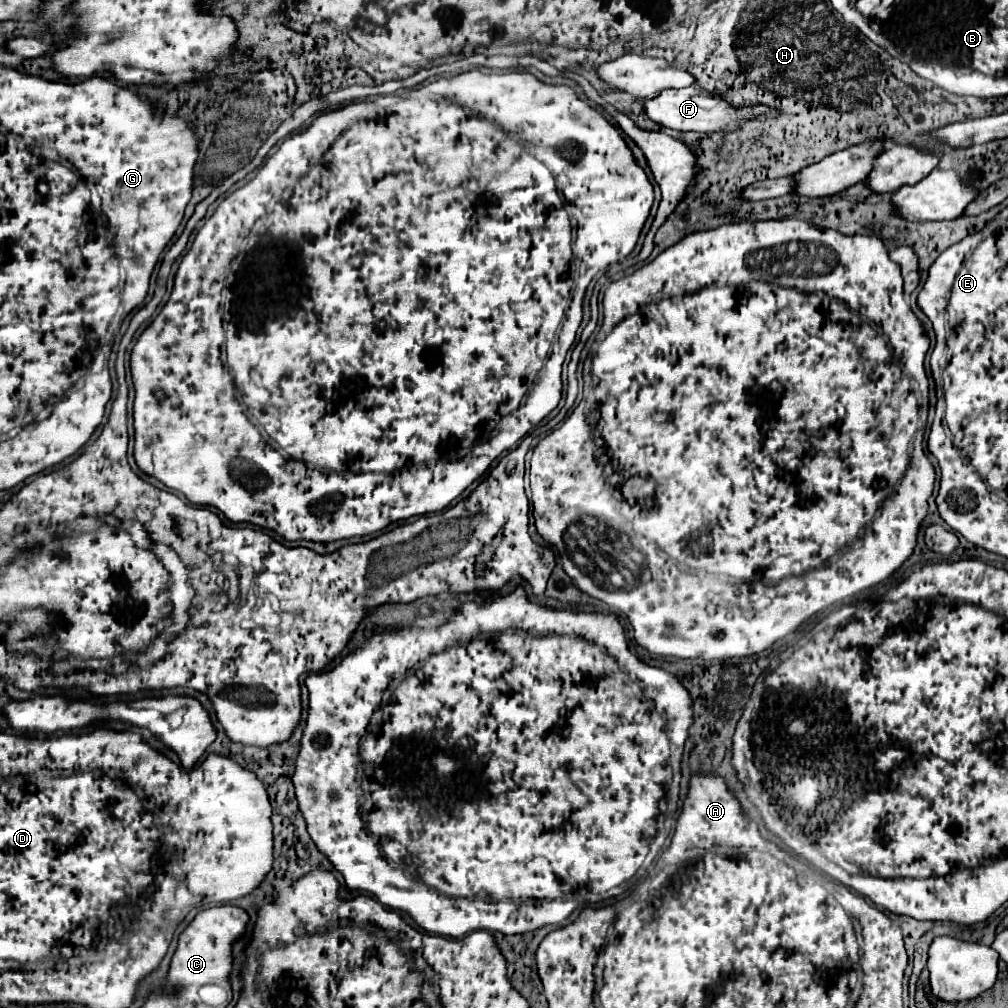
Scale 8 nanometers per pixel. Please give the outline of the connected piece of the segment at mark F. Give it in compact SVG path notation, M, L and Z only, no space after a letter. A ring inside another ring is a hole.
M684 87L684 89L664 89L660 95L648 99L642 103L644 113L658 125L678 129L678 131L698 131L698 133L710 133L710 131L722 131L728 125L734 127L746 119L752 117L764 117L764 115L776 115L774 109L768 107L752 107L752 109L734 109L730 103L722 101L716 93L708 93L698 87Z

